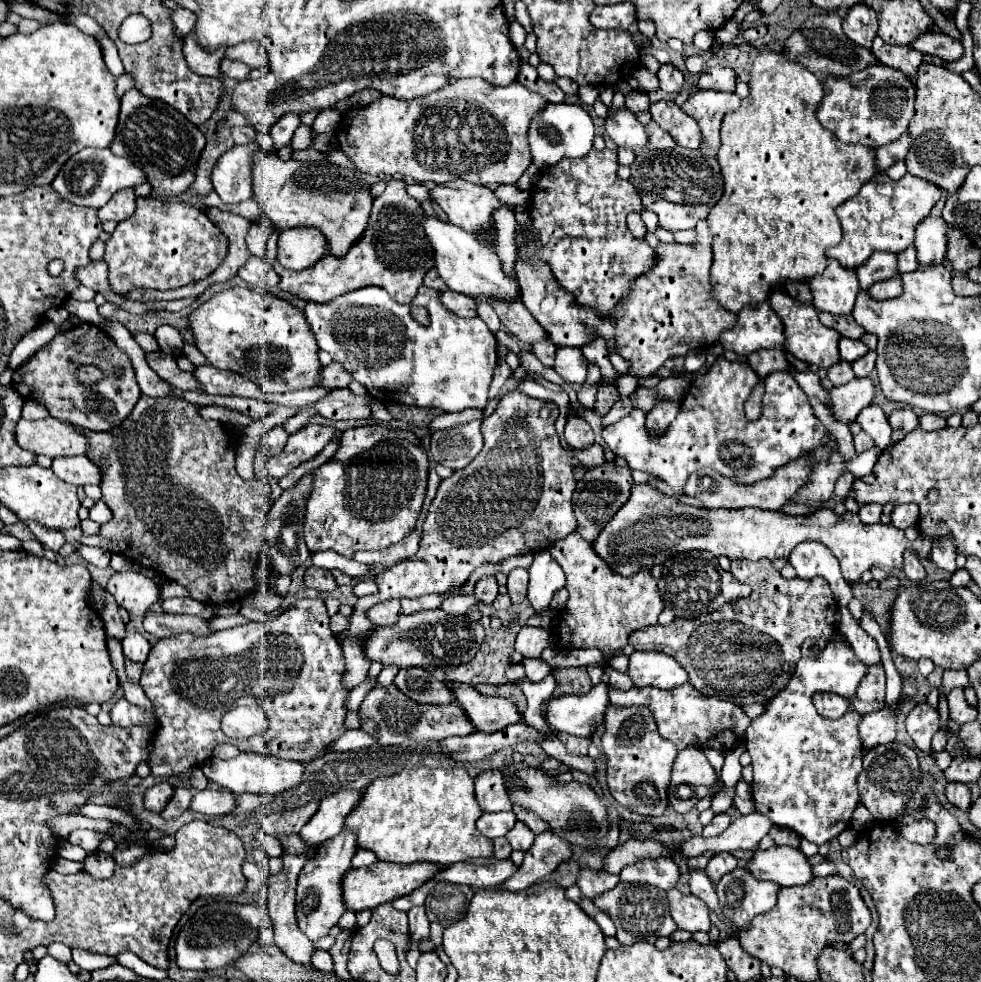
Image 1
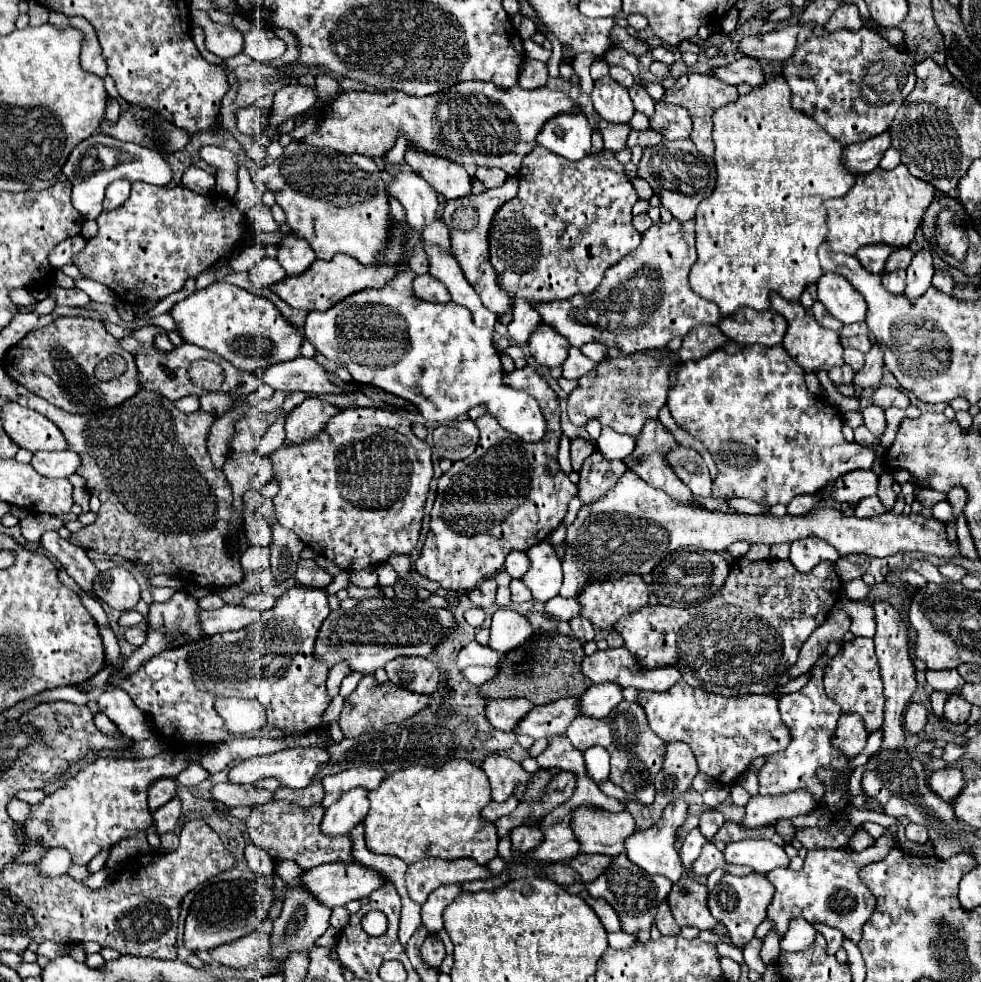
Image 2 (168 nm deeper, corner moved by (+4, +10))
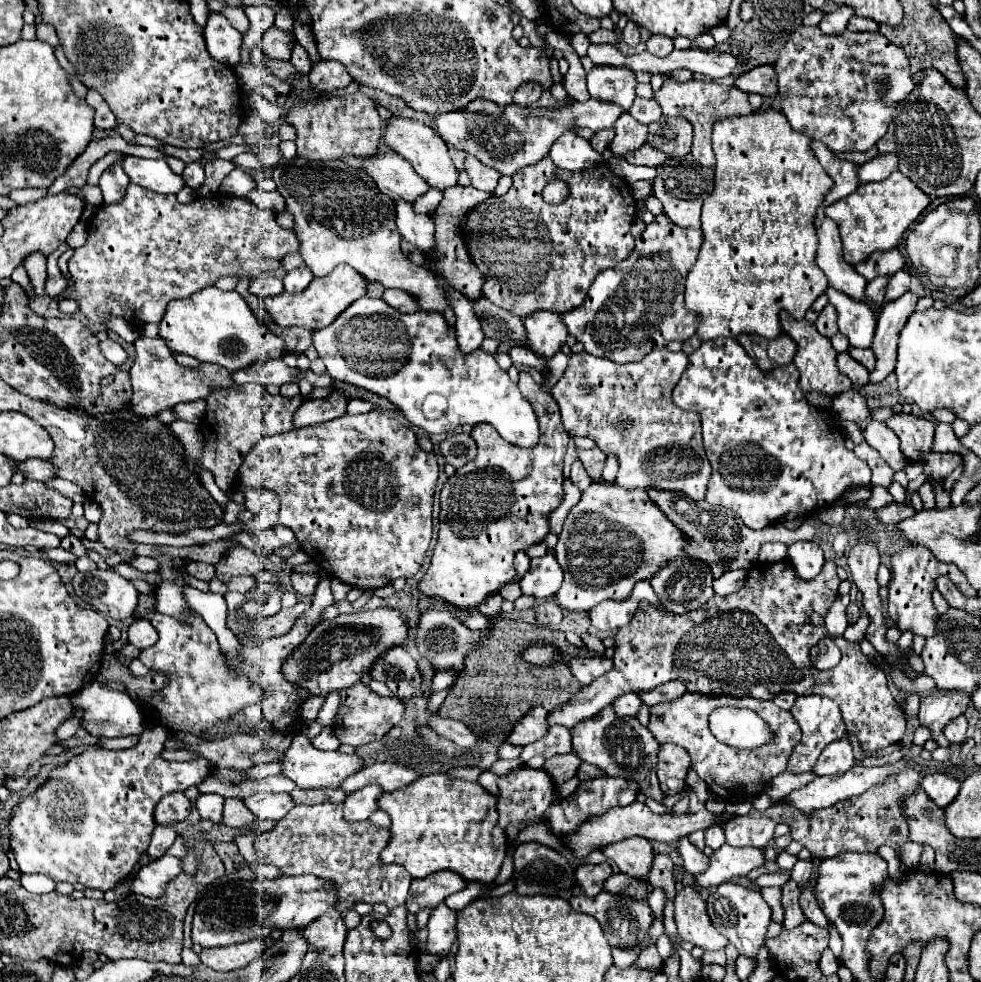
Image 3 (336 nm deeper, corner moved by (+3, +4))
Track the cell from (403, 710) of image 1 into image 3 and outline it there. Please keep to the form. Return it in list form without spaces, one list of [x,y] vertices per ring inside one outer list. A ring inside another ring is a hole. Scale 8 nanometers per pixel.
[[[357,682],[353,688],[343,688],[339,692],[339,710],[335,716],[335,736],[341,744],[363,746],[367,742],[383,738],[399,720],[403,718],[403,702],[397,698],[383,698],[375,694],[367,684]]]

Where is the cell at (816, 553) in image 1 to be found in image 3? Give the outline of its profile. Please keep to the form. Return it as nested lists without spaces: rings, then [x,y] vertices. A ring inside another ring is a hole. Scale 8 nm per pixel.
[[[795,542],[789,546],[789,560],[803,580],[811,580],[819,574],[825,558],[823,550],[815,542]]]

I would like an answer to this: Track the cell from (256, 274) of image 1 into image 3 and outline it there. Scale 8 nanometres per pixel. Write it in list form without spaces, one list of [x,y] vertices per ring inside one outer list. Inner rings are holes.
[[[257,278],[251,282],[249,292],[255,294],[257,298],[267,298],[267,296],[277,296],[283,292],[283,282],[279,278]]]

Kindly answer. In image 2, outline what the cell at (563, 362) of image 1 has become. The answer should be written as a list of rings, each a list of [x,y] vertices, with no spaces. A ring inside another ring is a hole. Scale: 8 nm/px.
[[[542,326],[538,332],[534,332],[528,342],[528,348],[530,348],[530,356],[546,368],[562,366],[570,350],[568,340],[556,334],[550,326]]]

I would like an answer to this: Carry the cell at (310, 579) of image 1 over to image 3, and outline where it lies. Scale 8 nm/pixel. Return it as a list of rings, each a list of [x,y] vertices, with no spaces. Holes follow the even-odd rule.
[[[299,572],[291,574],[293,590],[295,590],[297,596],[303,596],[303,598],[313,596],[313,592],[317,588],[317,582],[319,582],[319,576],[315,576],[315,574],[299,574]]]

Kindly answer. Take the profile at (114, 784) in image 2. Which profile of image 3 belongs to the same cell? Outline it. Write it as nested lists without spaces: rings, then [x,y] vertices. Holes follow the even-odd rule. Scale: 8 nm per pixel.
[[[149,726],[137,746],[129,750],[105,750],[89,748],[65,764],[51,770],[47,782],[37,792],[19,800],[9,820],[9,844],[23,874],[47,874],[55,882],[81,882],[85,888],[111,890],[125,876],[133,874],[143,852],[149,846],[155,822],[153,810],[157,802],[171,792],[183,792],[189,786],[197,786],[213,772],[213,764],[207,758],[191,762],[169,762],[161,758],[167,730],[161,726]]]

